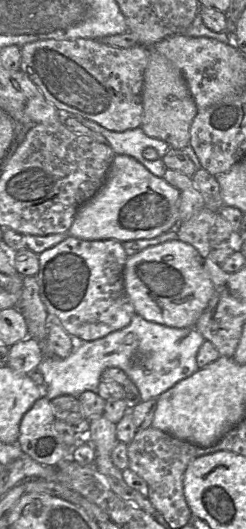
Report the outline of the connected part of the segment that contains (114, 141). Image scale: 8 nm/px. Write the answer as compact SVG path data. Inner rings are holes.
M84 118L77 119L84 126L106 138L115 155L127 155L136 159L142 157L145 160L143 150L147 147L152 147L158 152L159 157L162 158L171 148L165 141L147 136L141 127L115 132L104 128L94 121Z

